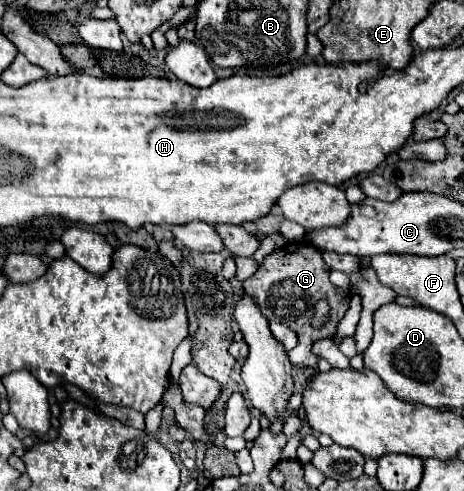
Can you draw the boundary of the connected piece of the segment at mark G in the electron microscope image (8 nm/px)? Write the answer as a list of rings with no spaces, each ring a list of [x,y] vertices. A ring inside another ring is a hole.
[[[291,243],[267,255],[263,263],[259,265],[259,269],[255,271],[255,275],[243,283],[243,289],[245,293],[253,295],[259,309],[269,321],[279,321],[297,333],[299,343],[293,351],[289,351],[289,361],[293,365],[305,365],[313,369],[317,367],[317,357],[311,353],[311,345],[317,339],[333,337],[339,321],[343,319],[343,315],[347,313],[351,305],[351,293],[335,287],[329,281],[329,267],[323,263],[319,249],[313,245],[301,245],[301,243]],[[319,299],[327,299],[331,303],[331,319],[327,327],[321,327],[321,331],[315,331],[309,323],[309,317],[311,317],[311,307],[315,307]]]

